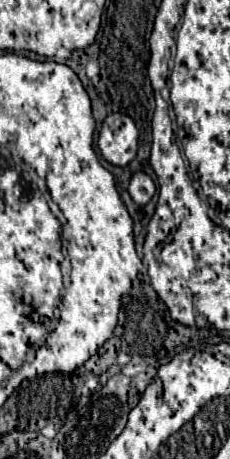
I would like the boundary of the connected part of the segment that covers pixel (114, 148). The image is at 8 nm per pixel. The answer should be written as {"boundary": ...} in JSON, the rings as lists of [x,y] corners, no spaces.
{"boundary":[[[113,112],[105,118],[99,132],[99,150],[115,166],[127,166],[137,154],[139,132],[133,118]]]}

